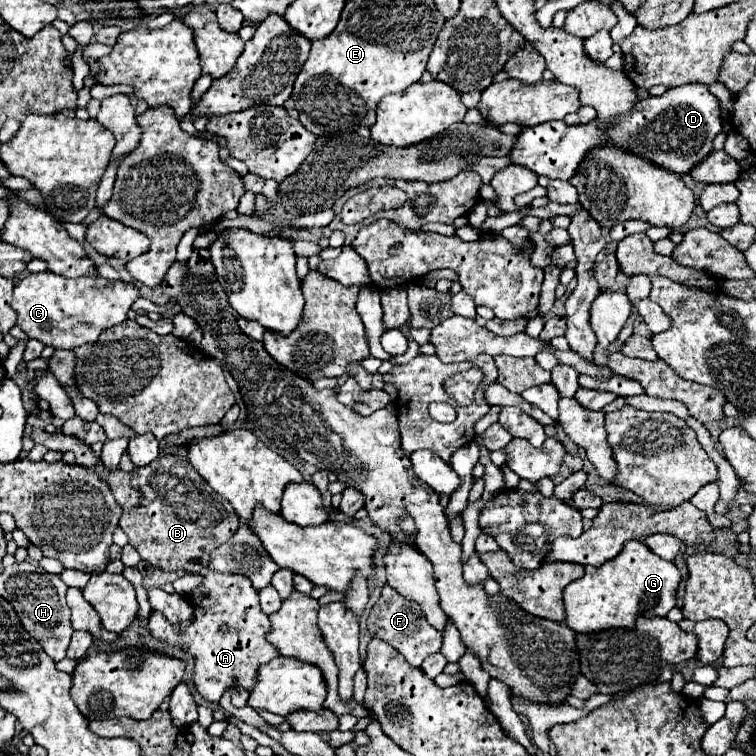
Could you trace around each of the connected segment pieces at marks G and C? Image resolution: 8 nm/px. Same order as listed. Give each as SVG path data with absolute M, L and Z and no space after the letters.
M627 541L623 551L601 567L585 567L585 575L565 587L567 627L591 633L611 627L633 627L635 617L665 617L677 605L681 573L675 563L661 559L641 541Z
M45 271L45 273L29 273L21 279L13 289L11 307L17 311L17 325L31 337L55 349L75 349L83 343L95 343L103 329L115 327L127 319L131 305L141 297L139 287L125 281L109 281L105 277L77 277L67 279L63 275Z

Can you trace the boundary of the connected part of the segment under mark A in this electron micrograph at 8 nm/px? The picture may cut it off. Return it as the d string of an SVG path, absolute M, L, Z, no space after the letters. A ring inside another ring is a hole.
M203 571L201 573L205 579L203 583L189 593L189 603L195 609L195 617L193 623L189 625L181 625L177 627L175 623L169 623L161 613L151 613L149 617L149 629L157 639L167 641L169 645L179 645L183 649L187 649L193 657L195 657L195 687L197 691L207 699L207 701L219 701L223 691L229 687L243 687L247 691L251 691L255 687L255 675L259 671L259 665L271 661L273 657L279 655L277 647L271 647L271 643L267 641L267 631L269 631L269 619L267 615L261 611L259 607L259 599L257 599L257 591L251 587L251 581L245 575L219 575L215 571ZM221 625L227 625L229 631L221 633Z

